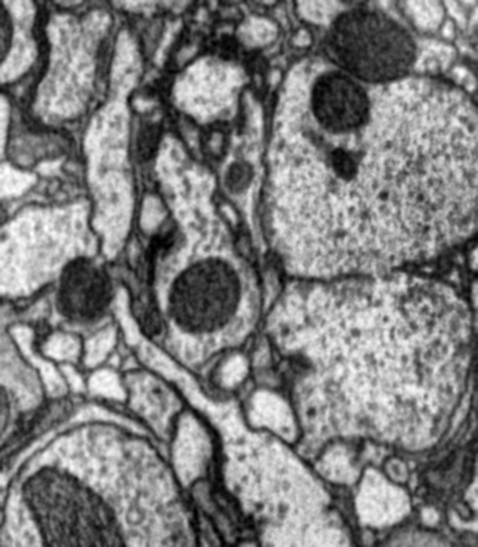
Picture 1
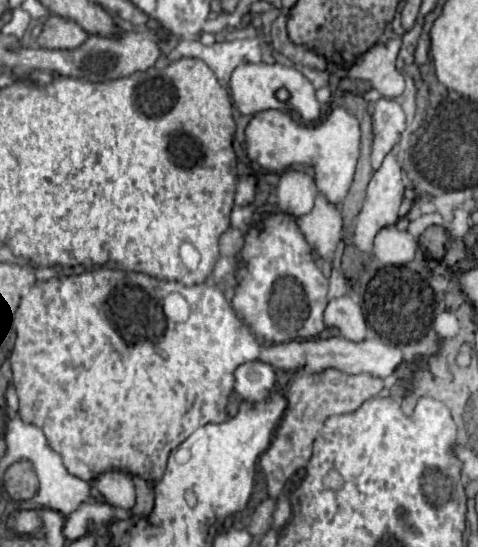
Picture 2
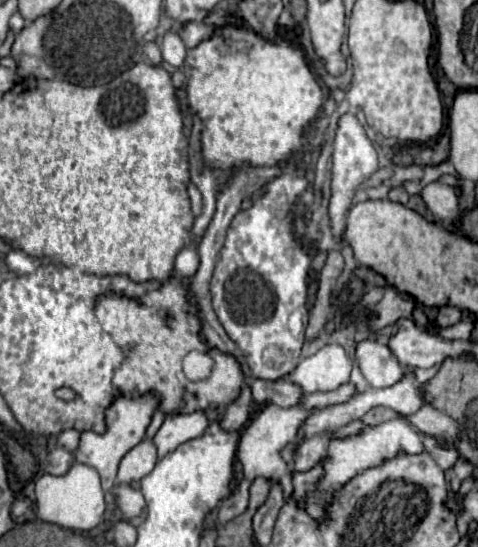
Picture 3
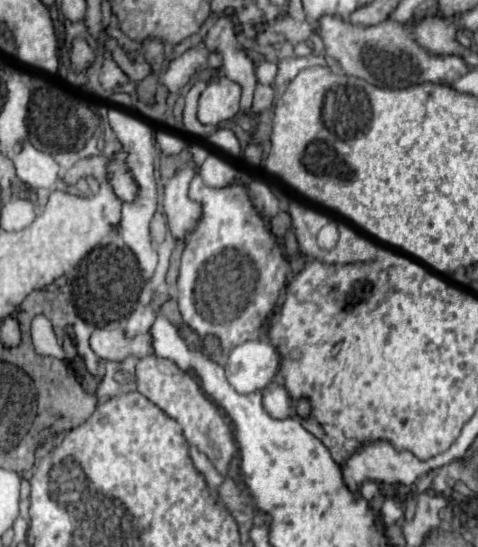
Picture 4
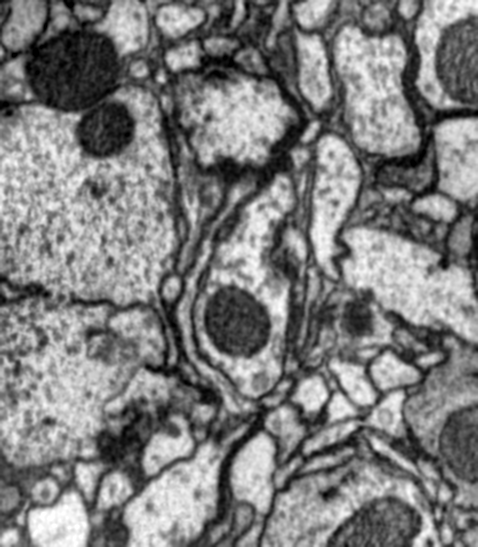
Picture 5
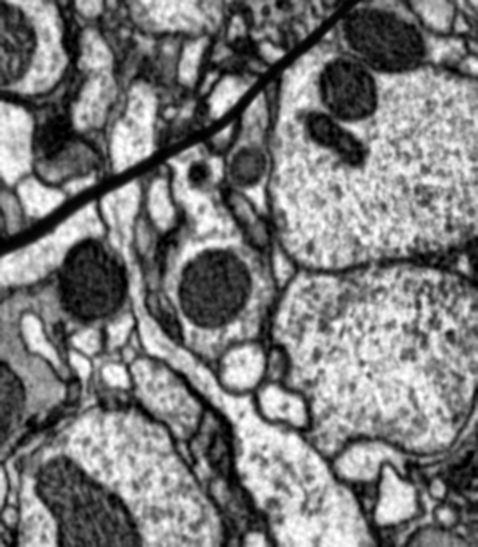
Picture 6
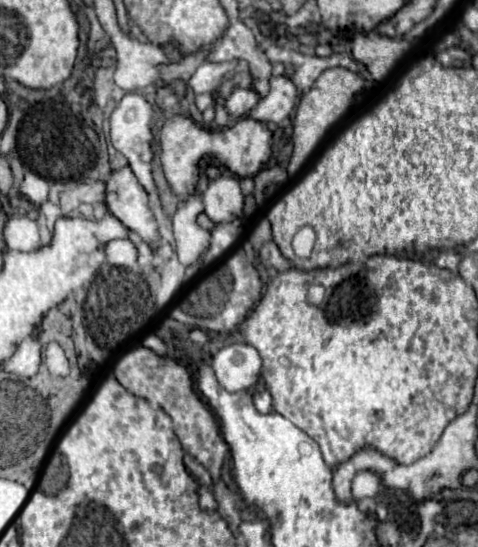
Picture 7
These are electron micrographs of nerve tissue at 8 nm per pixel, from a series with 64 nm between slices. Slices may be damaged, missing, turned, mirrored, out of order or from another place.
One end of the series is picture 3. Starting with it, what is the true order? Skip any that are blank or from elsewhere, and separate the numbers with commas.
3, 5, 1, 6, 4, 7, 2

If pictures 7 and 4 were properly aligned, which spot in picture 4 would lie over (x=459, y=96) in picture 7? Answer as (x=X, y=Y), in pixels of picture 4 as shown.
(x=472, y=123)

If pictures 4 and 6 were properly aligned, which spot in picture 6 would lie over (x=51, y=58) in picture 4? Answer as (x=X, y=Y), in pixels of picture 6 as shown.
(x=68, y=50)

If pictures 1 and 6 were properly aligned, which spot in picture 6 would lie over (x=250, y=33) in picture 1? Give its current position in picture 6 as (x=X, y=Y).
(x=275, y=46)

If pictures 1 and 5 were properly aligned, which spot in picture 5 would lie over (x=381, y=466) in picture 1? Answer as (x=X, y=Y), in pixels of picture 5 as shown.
(x=62, y=492)

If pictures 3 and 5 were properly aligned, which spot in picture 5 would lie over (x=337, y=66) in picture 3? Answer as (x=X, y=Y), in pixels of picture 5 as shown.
(x=320, y=90)

